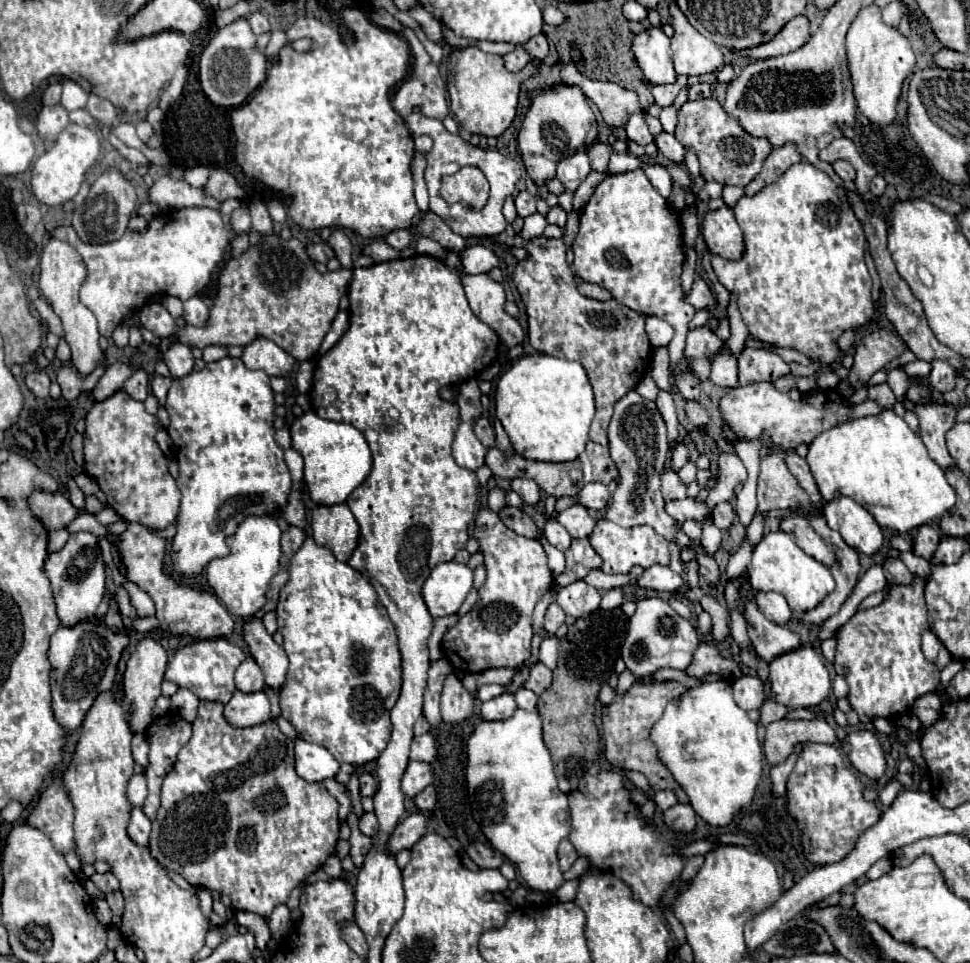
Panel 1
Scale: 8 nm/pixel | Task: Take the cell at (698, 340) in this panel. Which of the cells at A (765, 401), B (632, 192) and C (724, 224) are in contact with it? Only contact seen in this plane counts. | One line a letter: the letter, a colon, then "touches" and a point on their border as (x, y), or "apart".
A: apart
B: touches (685, 346)
C: apart

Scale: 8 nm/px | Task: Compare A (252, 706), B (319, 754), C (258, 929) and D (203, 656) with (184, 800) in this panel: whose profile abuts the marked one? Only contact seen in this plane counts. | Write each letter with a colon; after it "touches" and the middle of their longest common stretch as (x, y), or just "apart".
A: touches (241, 726)
B: touches (296, 771)
C: touches (257, 914)
D: touches (212, 700)

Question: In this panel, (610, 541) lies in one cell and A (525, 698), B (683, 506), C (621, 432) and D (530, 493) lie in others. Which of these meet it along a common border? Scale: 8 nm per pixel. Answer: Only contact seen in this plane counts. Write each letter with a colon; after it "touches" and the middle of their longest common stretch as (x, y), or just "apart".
A: apart
B: apart
C: touches (638, 525)
D: apart

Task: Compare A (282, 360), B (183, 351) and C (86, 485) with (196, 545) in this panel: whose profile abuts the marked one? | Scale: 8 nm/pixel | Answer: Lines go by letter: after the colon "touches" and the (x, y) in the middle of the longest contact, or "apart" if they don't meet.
A: touches (254, 369)
B: touches (184, 376)
C: apart

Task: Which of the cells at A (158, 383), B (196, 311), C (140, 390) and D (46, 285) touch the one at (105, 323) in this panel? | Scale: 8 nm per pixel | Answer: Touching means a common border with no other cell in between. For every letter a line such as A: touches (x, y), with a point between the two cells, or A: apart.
A: apart
B: touches (191, 298)
C: apart
D: touches (83, 282)

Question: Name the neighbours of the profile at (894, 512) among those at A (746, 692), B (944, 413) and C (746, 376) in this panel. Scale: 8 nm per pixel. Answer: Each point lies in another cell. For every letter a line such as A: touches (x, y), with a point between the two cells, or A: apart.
A: apart
B: touches (928, 452)
C: apart

